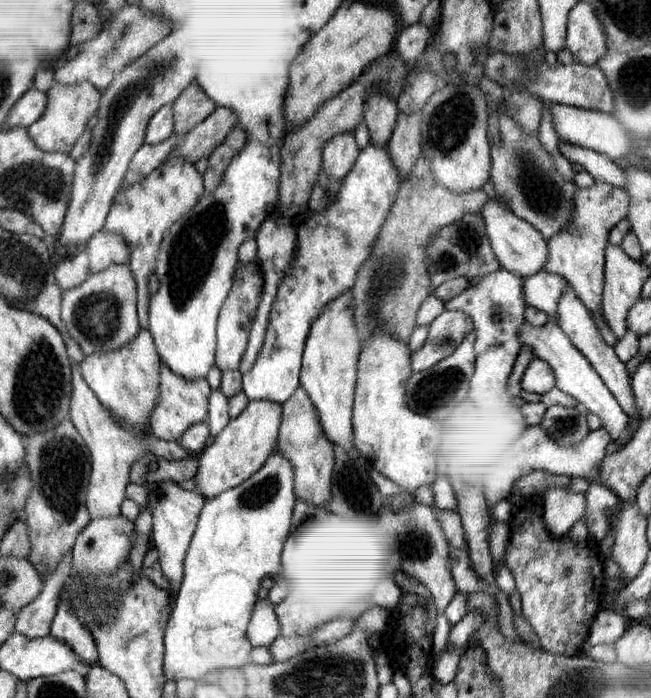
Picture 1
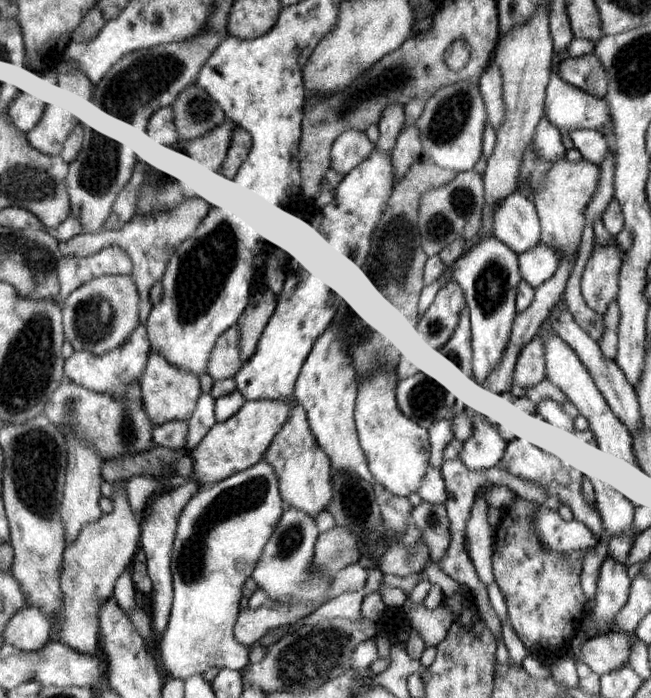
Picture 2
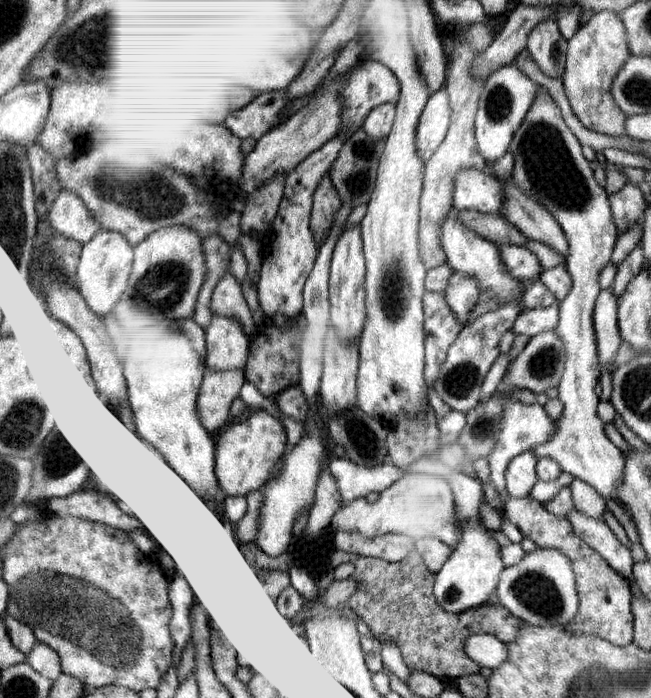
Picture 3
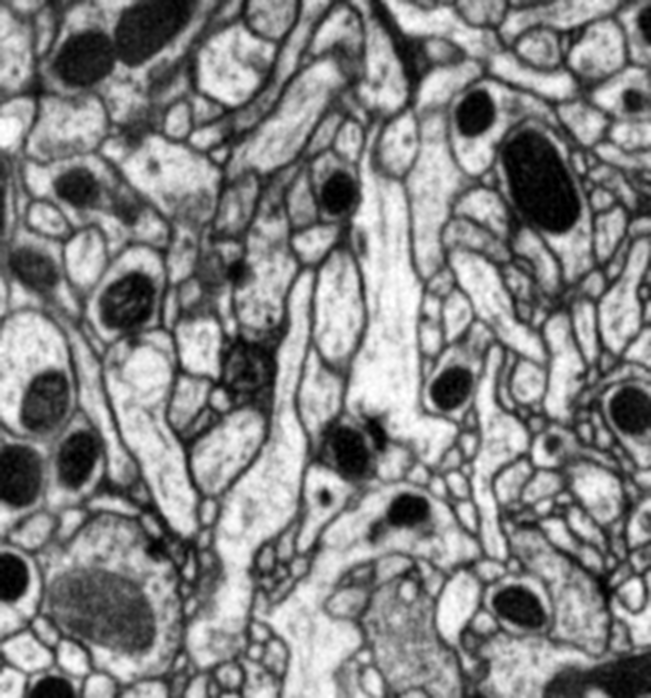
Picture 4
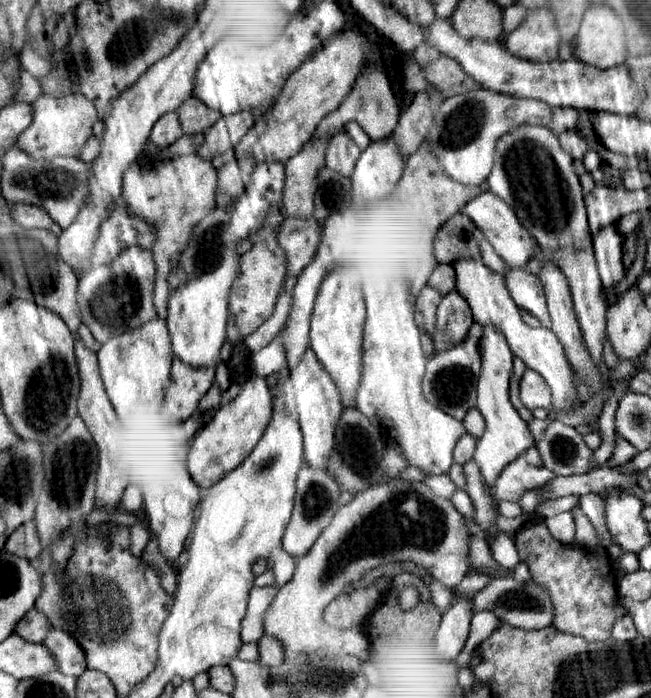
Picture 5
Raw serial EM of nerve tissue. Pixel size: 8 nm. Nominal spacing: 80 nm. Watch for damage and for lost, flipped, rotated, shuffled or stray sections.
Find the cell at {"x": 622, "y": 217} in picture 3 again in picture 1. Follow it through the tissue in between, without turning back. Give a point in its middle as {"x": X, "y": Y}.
{"x": 625, "y": 275}

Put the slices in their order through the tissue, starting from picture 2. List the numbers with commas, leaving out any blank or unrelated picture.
2, 1, 5, 4, 3

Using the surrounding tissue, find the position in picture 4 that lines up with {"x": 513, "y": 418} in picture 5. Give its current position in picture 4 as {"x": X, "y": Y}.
{"x": 503, "y": 414}

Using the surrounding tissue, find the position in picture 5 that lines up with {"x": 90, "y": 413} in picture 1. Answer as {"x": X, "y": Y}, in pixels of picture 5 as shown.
{"x": 94, "y": 408}

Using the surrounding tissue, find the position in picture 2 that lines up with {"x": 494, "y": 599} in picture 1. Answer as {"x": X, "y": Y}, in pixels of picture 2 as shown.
{"x": 481, "y": 596}

